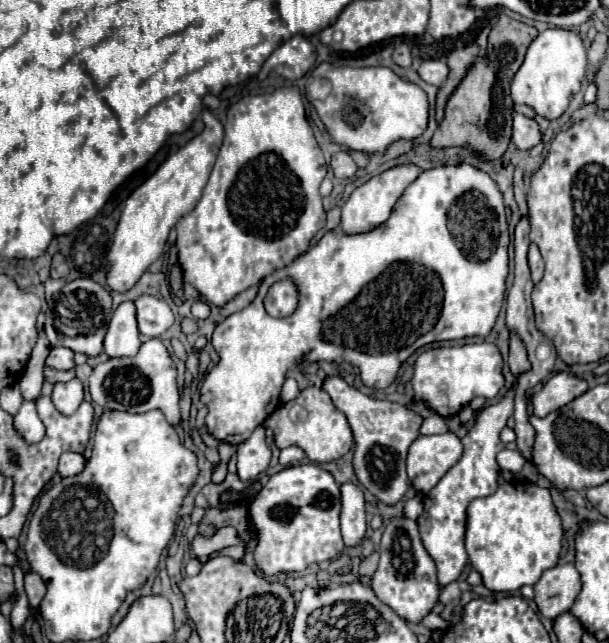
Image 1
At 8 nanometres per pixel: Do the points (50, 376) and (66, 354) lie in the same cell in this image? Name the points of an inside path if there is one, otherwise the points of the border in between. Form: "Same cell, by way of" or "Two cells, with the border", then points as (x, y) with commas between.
Two cells, with the border (45, 364), (59, 371), (68, 371), (74, 369)

